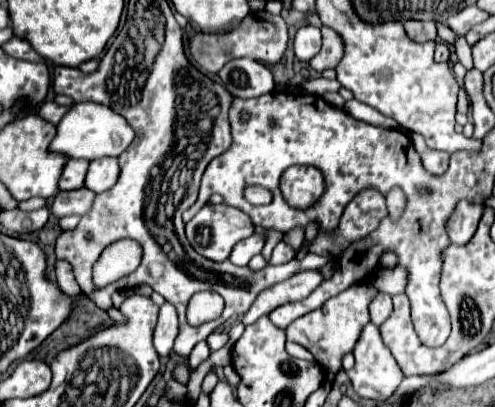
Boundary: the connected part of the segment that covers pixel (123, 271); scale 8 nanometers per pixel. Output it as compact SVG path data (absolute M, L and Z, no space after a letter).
M122 239L108 245L93 266L93 282L98 289L132 273L142 257L136 241Z

